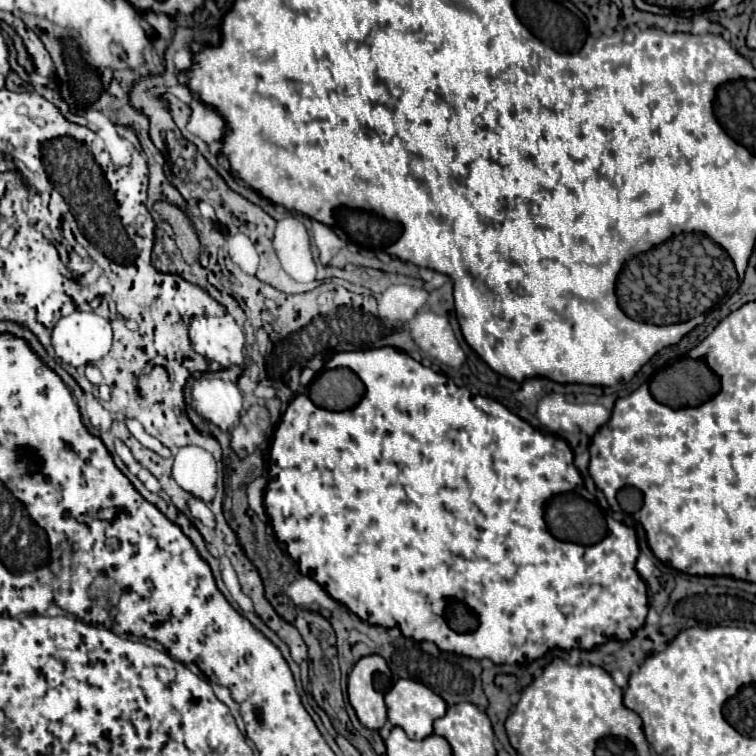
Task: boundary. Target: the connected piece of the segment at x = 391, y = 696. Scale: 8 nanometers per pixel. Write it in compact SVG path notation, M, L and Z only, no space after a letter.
M399 679L385 695L389 721L401 727L411 739L425 739L433 733L435 719L443 717L447 703L423 683Z

